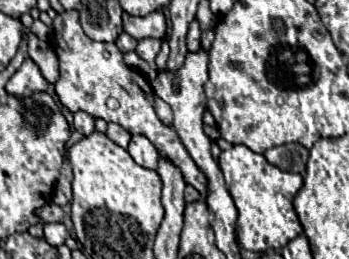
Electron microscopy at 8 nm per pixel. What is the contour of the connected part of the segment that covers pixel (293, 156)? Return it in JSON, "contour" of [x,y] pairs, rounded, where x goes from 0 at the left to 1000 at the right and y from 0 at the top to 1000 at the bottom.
{"contour":[[[819,552],[819,560],[774,568],[756,591],[756,606],[808,660],[871,668],[877,622],[883,622],[883,575],[871,560],[854,560],[854,552]]]}

